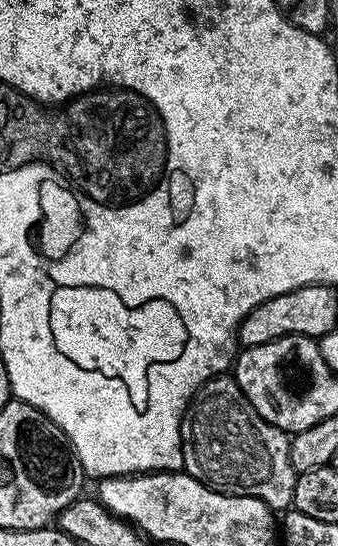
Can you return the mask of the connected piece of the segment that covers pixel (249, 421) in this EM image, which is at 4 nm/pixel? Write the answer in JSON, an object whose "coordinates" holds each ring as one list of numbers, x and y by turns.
{"coordinates":[[233,376,213,377,203,383,182,416,182,464,189,477,194,477,217,493,260,499,272,511,286,511,294,504,294,478,290,462,290,437,268,423,250,406]]}

